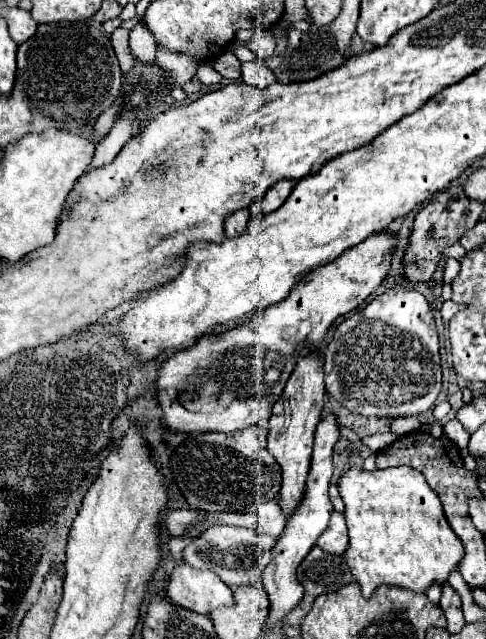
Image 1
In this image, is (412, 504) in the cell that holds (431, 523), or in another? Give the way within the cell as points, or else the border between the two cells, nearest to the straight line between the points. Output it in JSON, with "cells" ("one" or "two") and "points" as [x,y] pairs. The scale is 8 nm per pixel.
{"cells":"one","points":[[429,523]]}

